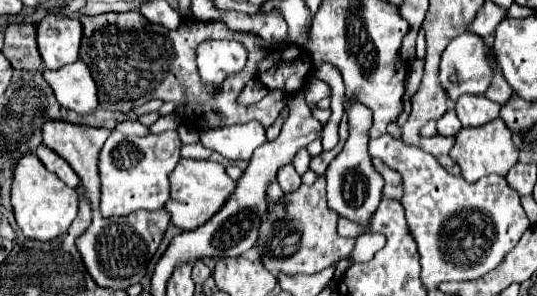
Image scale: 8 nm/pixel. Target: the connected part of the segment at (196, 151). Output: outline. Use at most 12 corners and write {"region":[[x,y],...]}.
{"region":[[201,143],[183,145],[181,155],[209,159],[211,149]]}

